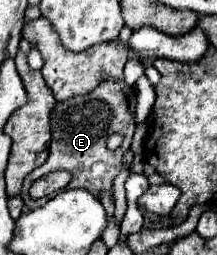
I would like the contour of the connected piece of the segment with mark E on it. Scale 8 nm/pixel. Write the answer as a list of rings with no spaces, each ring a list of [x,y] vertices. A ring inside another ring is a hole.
[[[102,82],[94,94],[70,98],[66,102],[56,102],[52,110],[52,142],[50,142],[50,156],[48,160],[32,170],[22,184],[22,200],[24,204],[34,210],[38,206],[45,204],[45,198],[32,200],[28,196],[30,184],[54,170],[68,170],[72,174],[72,180],[67,189],[83,188],[92,192],[94,196],[100,190],[112,190],[112,182],[122,170],[122,158],[126,154],[126,148],[130,148],[130,140],[134,134],[134,114],[136,114],[136,92],[132,88],[126,88],[124,82]],[[114,132],[124,134],[124,142],[120,150],[108,150],[106,148],[106,138]]]

